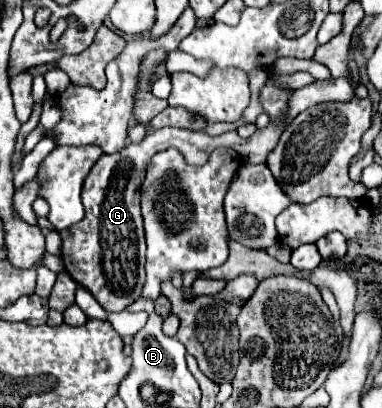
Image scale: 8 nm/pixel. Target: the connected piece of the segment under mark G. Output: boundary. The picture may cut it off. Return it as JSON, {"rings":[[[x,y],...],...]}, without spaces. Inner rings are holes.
{"rings":[[[353,58],[349,60],[349,66],[351,66],[349,78],[315,81],[309,86],[293,90],[287,102],[287,112],[285,112],[287,118],[283,116],[283,122],[271,120],[265,128],[257,128],[251,138],[243,139],[237,136],[235,130],[223,133],[221,136],[209,136],[205,132],[193,132],[183,128],[159,128],[159,130],[147,130],[141,142],[137,144],[129,142],[123,150],[119,150],[119,154],[103,154],[83,182],[81,200],[85,206],[85,218],[59,232],[63,240],[61,246],[63,266],[69,272],[69,276],[77,284],[89,288],[89,292],[107,312],[125,310],[139,298],[145,282],[145,234],[139,208],[139,194],[145,178],[145,168],[151,156],[157,154],[159,150],[175,146],[185,156],[187,164],[203,166],[215,148],[231,148],[247,162],[263,164],[267,160],[267,154],[277,146],[283,130],[291,124],[291,120],[297,114],[321,102],[335,102],[335,100],[345,102],[355,96],[353,88],[359,82],[359,74]]]}

